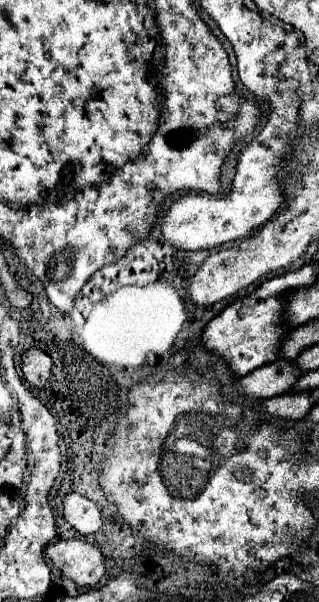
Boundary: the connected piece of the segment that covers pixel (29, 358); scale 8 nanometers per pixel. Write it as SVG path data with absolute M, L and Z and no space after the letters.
M28 349L22 353L22 375L32 387L46 387L50 381L52 359L42 349Z

